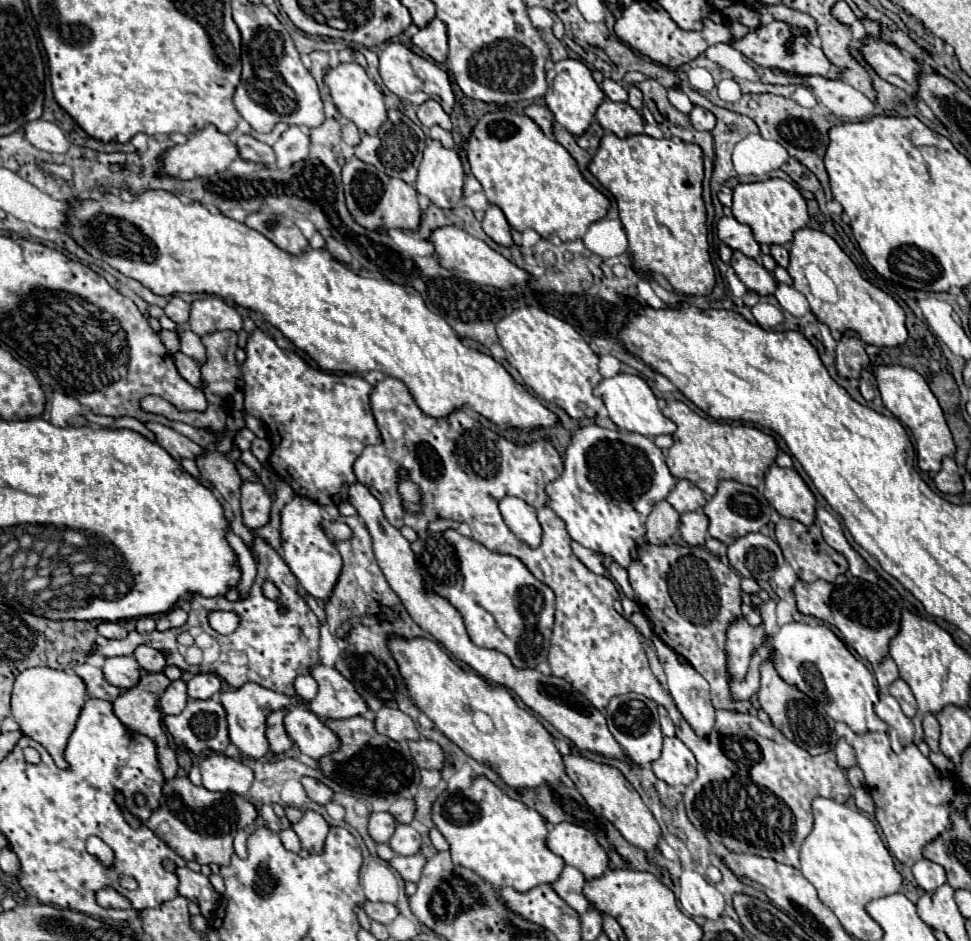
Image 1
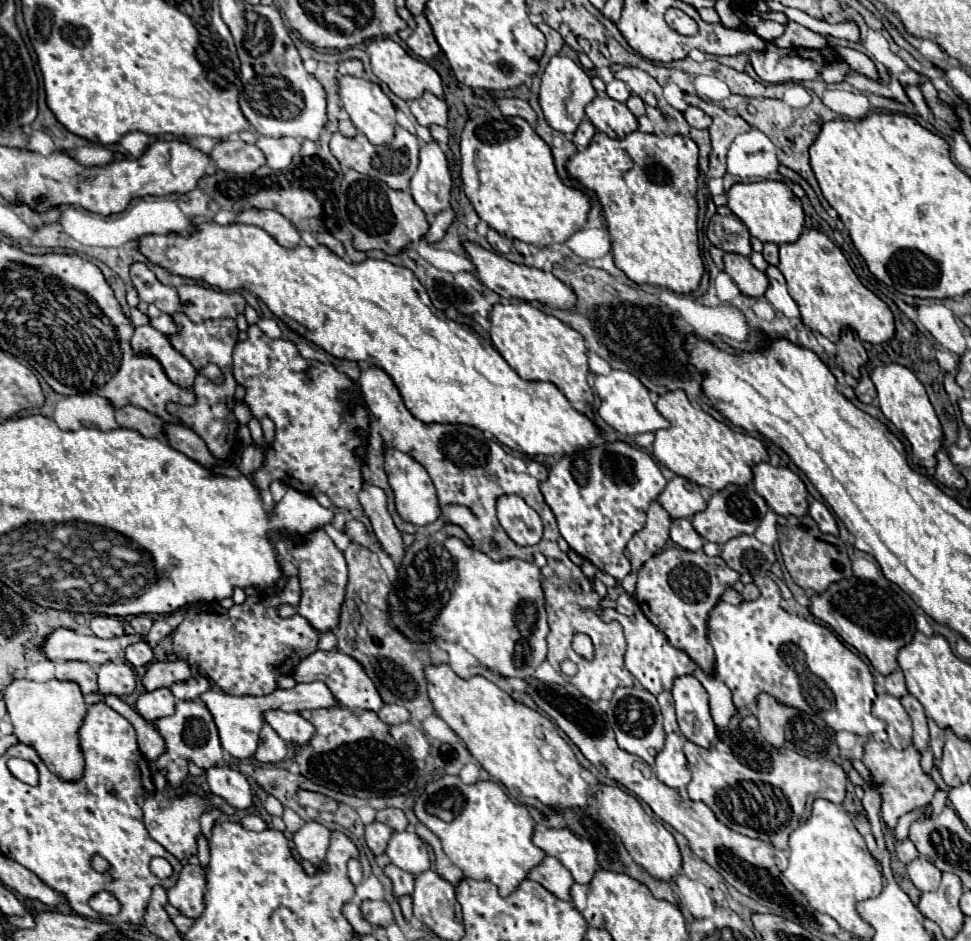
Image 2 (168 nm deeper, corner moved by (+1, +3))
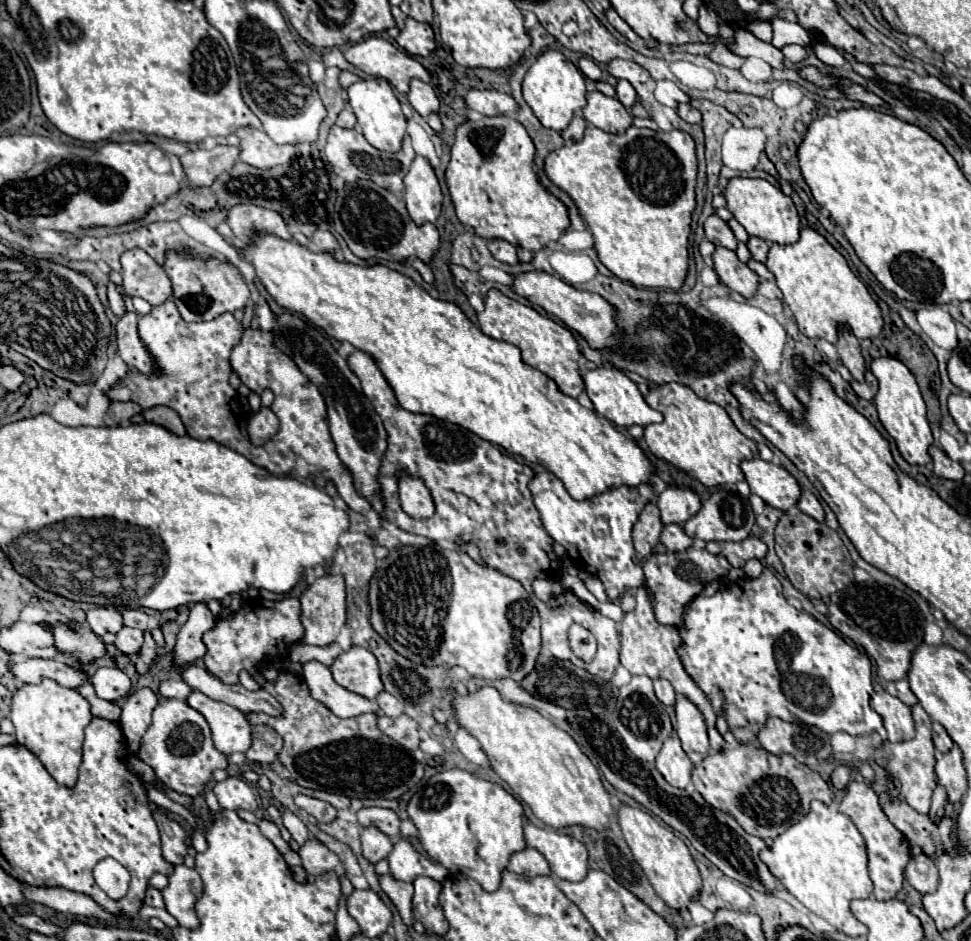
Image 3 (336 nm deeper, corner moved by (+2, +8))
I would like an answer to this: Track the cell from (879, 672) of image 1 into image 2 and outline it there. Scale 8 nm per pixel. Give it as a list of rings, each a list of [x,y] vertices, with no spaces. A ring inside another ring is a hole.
[[[897,669],[895,673],[891,673],[891,675],[887,675],[887,677],[885,677],[885,691],[887,691],[889,695],[897,697],[897,699],[901,699],[901,697],[905,697],[905,695],[907,695],[905,677],[903,677],[903,673],[901,673],[899,669]]]

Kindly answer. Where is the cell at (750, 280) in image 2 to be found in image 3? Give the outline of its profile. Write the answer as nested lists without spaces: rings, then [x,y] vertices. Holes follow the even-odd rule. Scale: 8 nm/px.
[[[716,248],[712,260],[720,282],[726,284],[730,290],[742,294],[744,298],[752,298],[758,292],[758,274],[744,262],[740,262],[734,250]]]

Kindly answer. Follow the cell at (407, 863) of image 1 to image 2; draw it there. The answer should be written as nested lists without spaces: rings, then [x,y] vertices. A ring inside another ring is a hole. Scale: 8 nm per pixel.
[[[387,865],[383,871],[391,879],[391,883],[393,883],[393,895],[395,895],[395,899],[413,893],[413,881],[415,881],[413,875],[409,875],[407,871],[401,871],[399,867],[393,867],[393,865]]]

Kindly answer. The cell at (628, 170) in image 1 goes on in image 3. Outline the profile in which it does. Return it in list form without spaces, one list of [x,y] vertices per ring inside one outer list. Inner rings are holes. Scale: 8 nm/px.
[[[588,126],[580,142],[554,150],[544,162],[550,180],[578,204],[588,230],[594,234],[594,248],[600,262],[614,276],[638,288],[670,290],[680,290],[688,274],[688,238],[696,206],[696,168],[694,140],[688,132],[664,132],[638,126],[630,126],[624,134],[608,134],[596,126]]]

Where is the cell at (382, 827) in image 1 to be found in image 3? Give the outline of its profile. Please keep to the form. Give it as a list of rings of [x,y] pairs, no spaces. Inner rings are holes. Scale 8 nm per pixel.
[[[376,826],[362,828],[360,838],[362,838],[362,852],[372,864],[386,858],[390,854],[390,850],[392,850],[392,840],[382,830],[378,830]]]

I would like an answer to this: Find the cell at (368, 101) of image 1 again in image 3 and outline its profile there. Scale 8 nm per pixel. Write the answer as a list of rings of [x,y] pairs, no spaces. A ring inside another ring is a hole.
[[[372,78],[372,80],[358,80],[348,88],[348,104],[352,106],[352,112],[356,114],[358,126],[366,140],[384,152],[396,152],[400,150],[402,138],[406,134],[406,118],[402,114],[400,102],[394,96],[394,90],[384,78]]]

